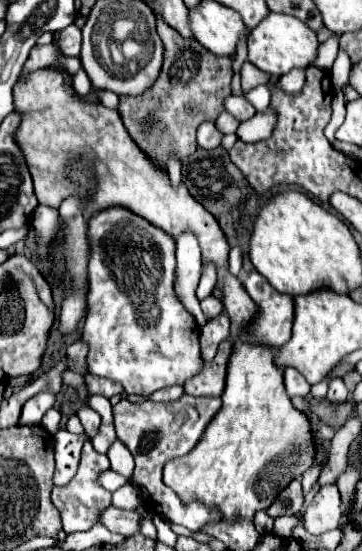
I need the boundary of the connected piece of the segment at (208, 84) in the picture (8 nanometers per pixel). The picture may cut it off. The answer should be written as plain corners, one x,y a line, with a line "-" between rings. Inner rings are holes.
157,16
157,34
163,40
165,56
155,84
139,96
121,96
119,114
133,142
159,166
165,168
171,156
185,160
197,150
195,130
205,120
223,112
223,100
231,94
231,58
215,56
197,40
179,36

